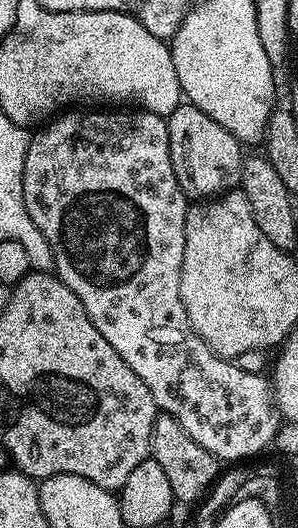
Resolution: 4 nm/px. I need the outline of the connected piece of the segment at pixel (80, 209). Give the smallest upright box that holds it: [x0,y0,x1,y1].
[23,111,281,463]

